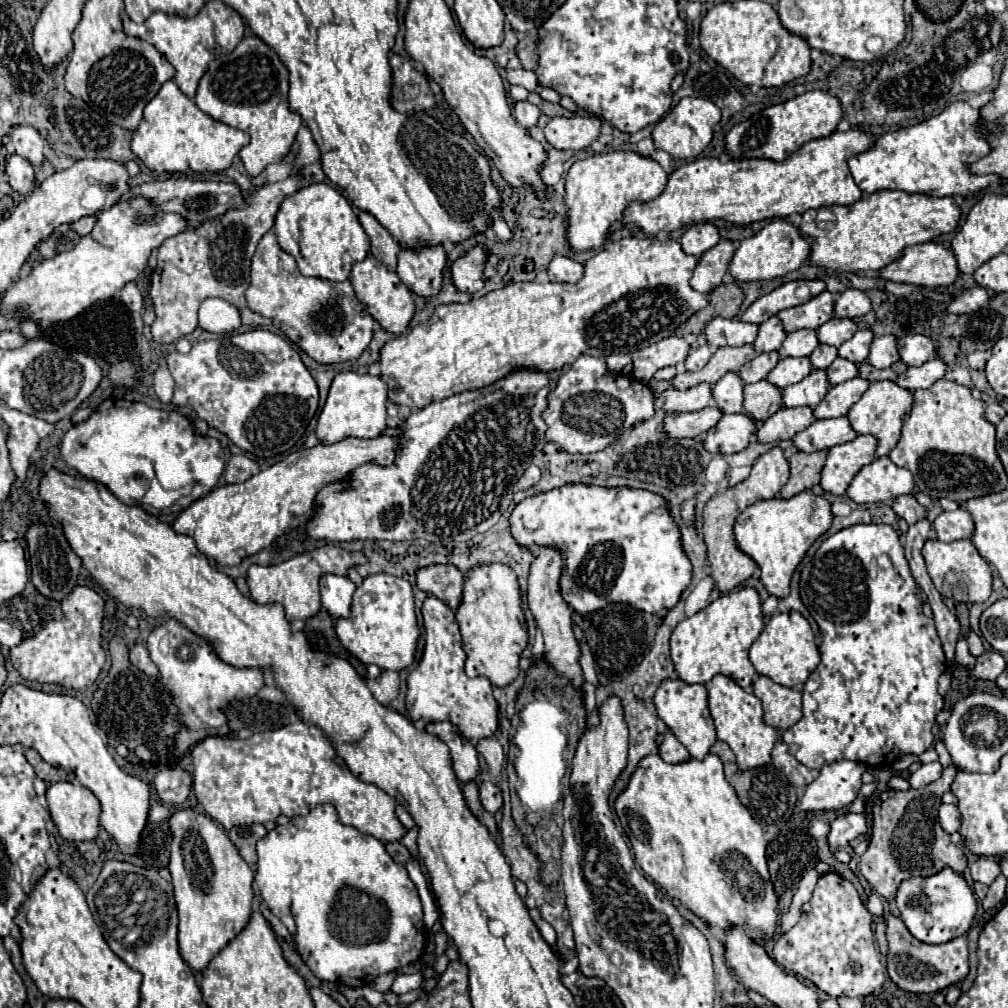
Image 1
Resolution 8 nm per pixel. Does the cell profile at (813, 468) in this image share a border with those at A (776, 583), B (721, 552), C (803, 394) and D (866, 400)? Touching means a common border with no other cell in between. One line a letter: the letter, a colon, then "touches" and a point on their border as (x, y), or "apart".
A: touches (794, 494)
B: touches (787, 479)
C: apart
D: apart

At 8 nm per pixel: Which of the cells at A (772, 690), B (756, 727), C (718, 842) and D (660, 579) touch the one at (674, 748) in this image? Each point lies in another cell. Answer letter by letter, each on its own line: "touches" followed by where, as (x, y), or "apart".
A: apart
B: apart
C: touches (670, 762)
D: apart

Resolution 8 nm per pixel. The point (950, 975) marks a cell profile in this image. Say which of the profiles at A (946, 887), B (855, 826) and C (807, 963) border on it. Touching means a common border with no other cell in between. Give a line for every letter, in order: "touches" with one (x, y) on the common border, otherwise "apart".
A: touches (921, 940)
B: apart
C: touches (885, 966)

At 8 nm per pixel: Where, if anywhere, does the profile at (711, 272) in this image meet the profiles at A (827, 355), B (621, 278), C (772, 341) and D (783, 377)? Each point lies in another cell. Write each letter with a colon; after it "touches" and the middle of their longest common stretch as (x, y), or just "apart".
A: apart
B: touches (691, 277)
C: apart
D: apart

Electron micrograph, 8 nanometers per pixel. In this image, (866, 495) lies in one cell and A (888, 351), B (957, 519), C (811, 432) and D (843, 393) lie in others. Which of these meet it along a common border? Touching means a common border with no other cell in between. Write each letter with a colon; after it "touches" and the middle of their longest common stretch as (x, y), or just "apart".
A: apart
B: apart
C: apart
D: apart

